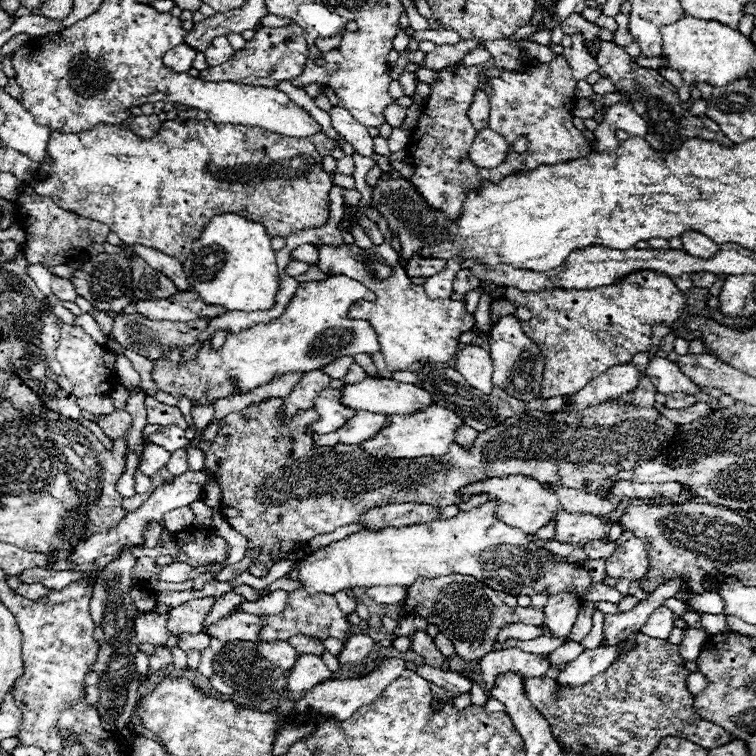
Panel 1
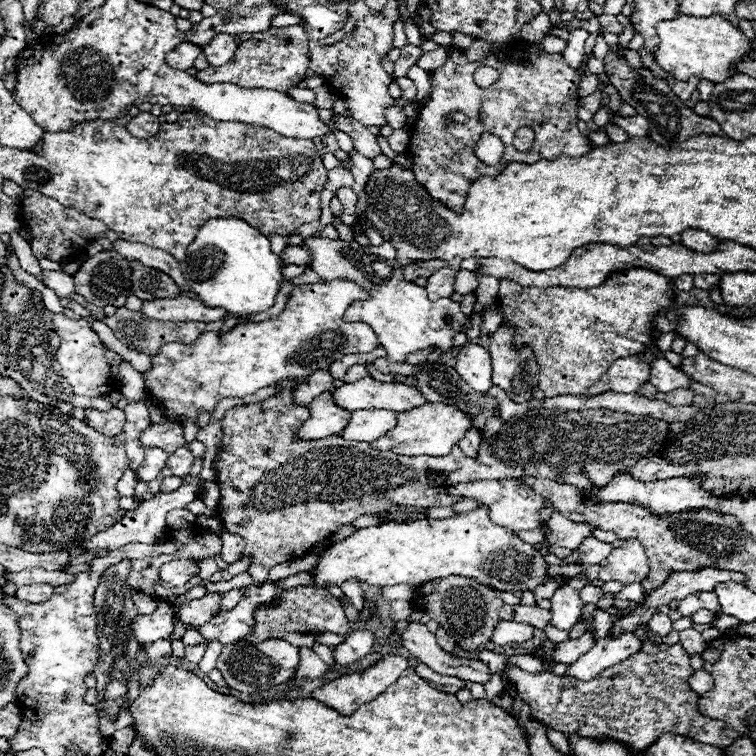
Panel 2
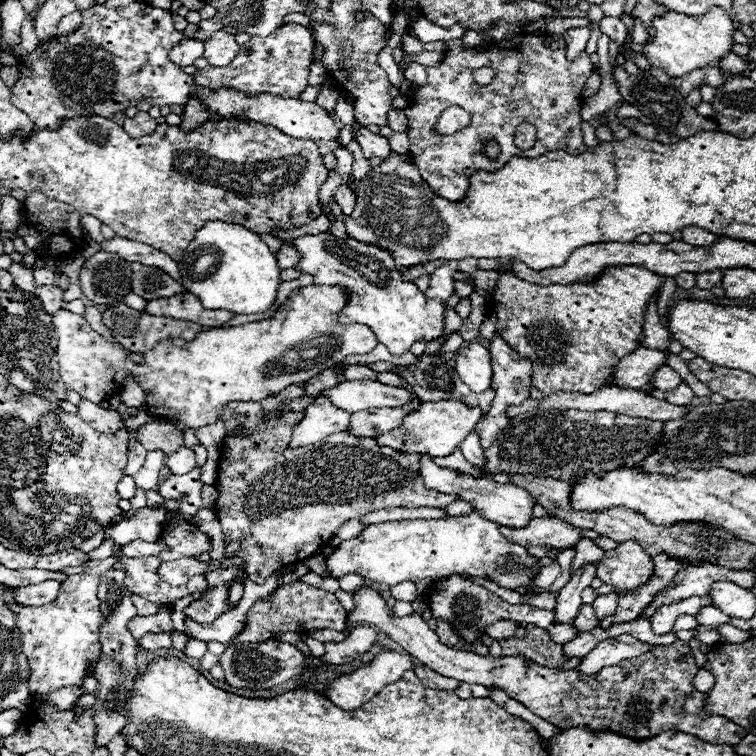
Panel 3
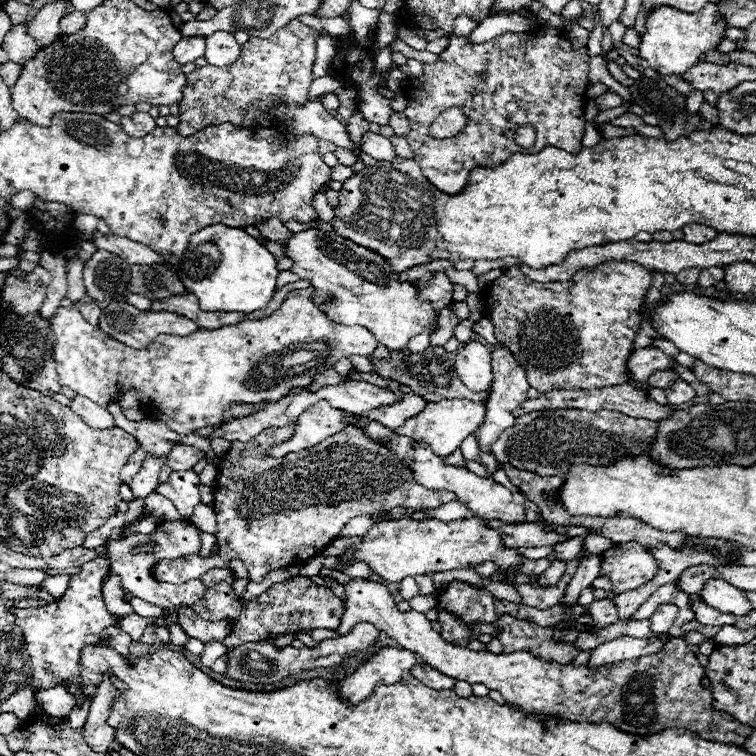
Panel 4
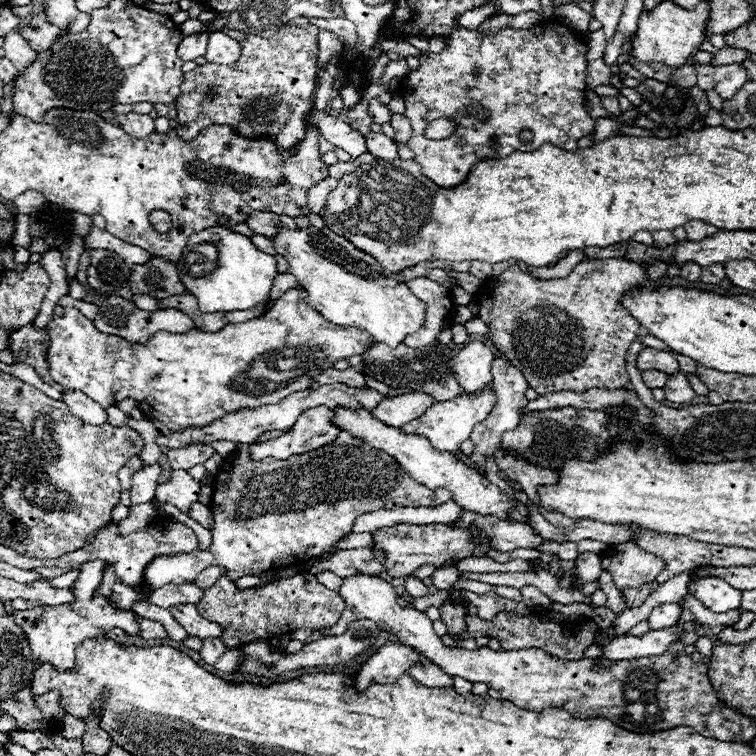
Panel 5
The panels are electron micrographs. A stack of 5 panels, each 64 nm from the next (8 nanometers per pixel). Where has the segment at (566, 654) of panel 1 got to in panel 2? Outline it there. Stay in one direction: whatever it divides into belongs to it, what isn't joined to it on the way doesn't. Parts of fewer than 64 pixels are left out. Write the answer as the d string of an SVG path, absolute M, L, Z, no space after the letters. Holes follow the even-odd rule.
M586 632L586 634L584 634L582 638L578 638L578 640L566 640L566 642L558 644L558 648L554 650L554 662L558 662L558 664L572 664L572 662L576 662L582 654L586 654L592 646L594 646L592 632Z

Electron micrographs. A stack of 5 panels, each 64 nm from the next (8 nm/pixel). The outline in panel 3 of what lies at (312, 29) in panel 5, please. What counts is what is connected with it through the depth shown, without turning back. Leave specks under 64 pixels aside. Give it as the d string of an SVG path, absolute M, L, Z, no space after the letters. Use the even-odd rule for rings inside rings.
M284 24L278 30L274 30L270 36L252 36L246 44L240 46L234 62L230 62L228 66L224 68L206 66L198 70L192 78L196 84L206 88L230 86L248 94L270 92L286 98L296 98L308 86L308 72L310 72L308 64L312 60L314 51L314 40L306 26ZM190 98L184 106L184 114L182 114L182 128L184 130L192 130L198 128L202 122L206 120L222 120L218 114L210 114L196 98Z

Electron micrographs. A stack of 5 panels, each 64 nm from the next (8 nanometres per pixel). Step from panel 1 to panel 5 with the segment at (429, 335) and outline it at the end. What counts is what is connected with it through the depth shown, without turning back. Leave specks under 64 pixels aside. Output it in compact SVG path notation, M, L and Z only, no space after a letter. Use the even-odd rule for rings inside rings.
M284 228L282 234L278 234L274 240L274 248L280 256L284 256L290 264L288 272L298 278L298 282L308 292L308 304L314 306L328 322L334 322L338 326L356 326L366 330L376 342L384 342L390 348L396 348L404 342L408 334L418 332L424 326L426 320L426 304L418 300L406 282L398 282L394 274L390 274L386 268L382 268L376 258L370 254L358 250L354 244L350 244L346 238L334 234L328 228L302 228L302 230L288 230Z

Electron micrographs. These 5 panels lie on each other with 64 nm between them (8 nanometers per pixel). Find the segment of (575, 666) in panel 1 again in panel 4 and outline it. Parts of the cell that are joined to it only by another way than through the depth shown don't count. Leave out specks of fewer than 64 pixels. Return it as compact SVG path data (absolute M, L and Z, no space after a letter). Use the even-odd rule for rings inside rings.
M620 636L616 640L604 642L600 646L596 646L590 654L588 660L588 668L600 668L600 666L608 666L608 664L616 664L622 660L632 660L632 658L640 658L646 654L654 654L658 650L662 650L664 642L660 642L658 638L632 638L632 636Z

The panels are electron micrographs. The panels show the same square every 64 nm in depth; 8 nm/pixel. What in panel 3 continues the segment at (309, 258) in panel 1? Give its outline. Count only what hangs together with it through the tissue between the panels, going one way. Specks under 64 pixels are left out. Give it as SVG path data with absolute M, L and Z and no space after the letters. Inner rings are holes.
M284 242L284 244L282 244L282 248L280 248L280 252L276 254L276 258L280 268L292 268L292 266L296 266L296 264L298 264L300 254L298 254L298 250L294 250L294 246L292 246L292 244Z

